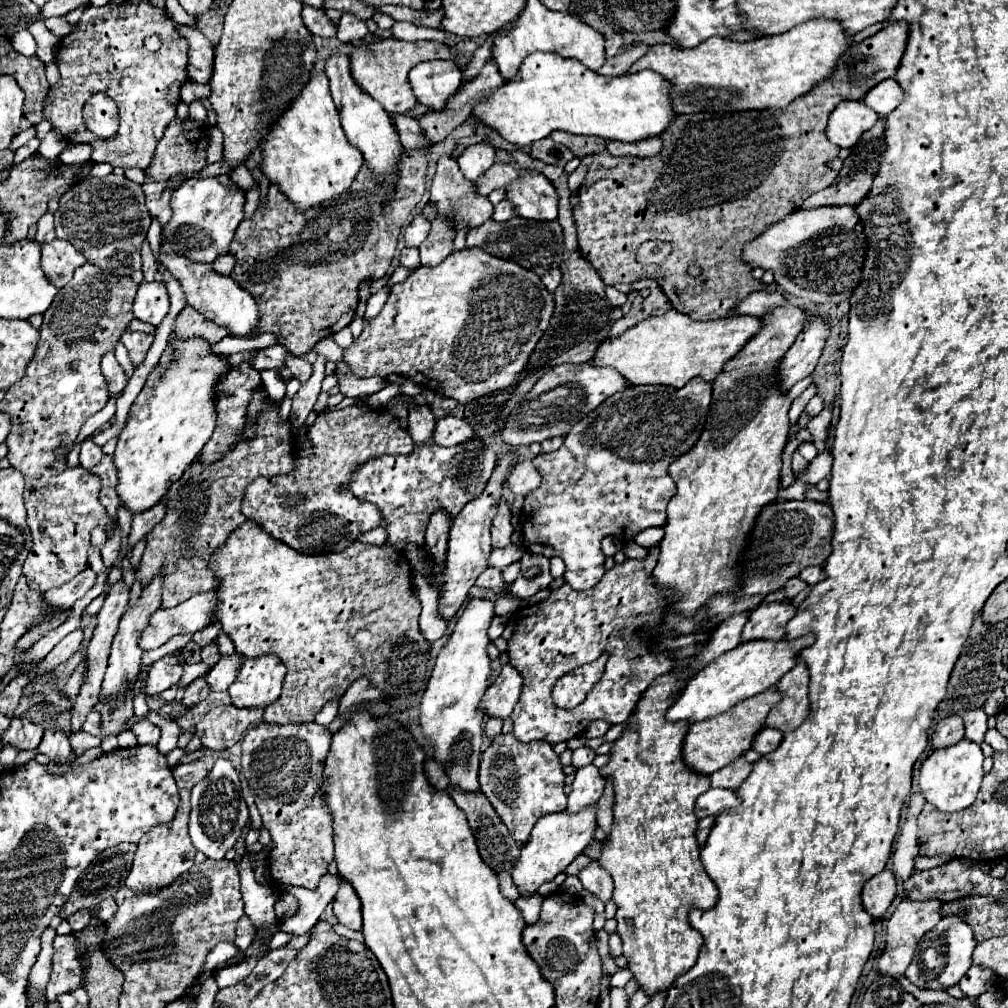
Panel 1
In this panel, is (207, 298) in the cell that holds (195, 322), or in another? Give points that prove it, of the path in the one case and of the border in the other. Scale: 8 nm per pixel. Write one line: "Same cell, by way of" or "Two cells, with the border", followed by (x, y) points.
Two cells, with the border (188, 304), (198, 310), (200, 314), (203, 314), (209, 321), (212, 321), (213, 325), (227, 329), (232, 336)

